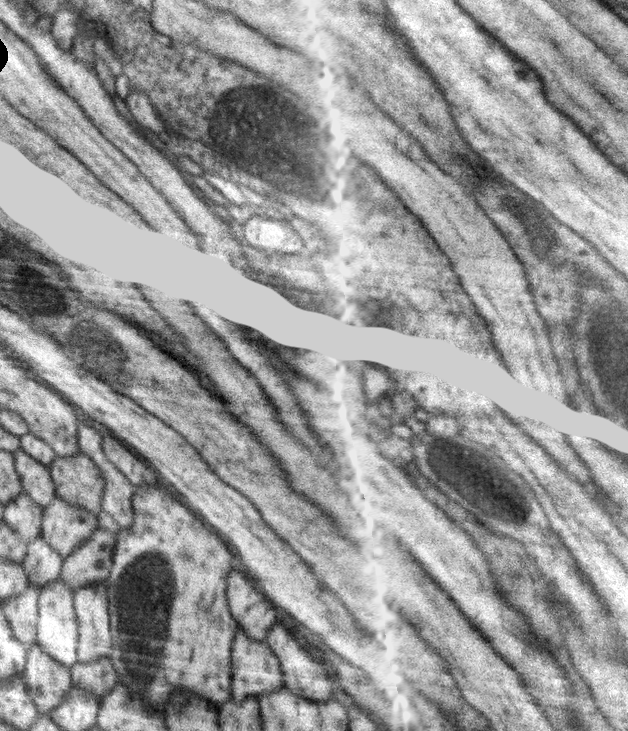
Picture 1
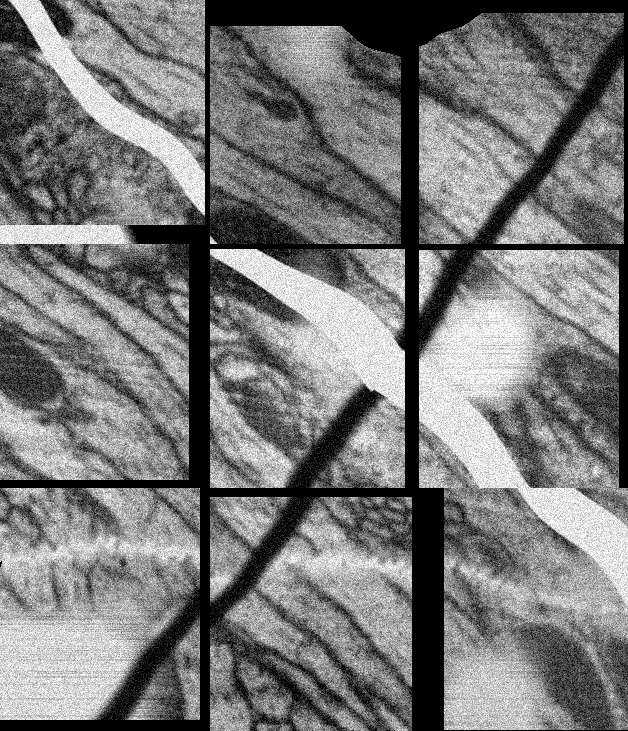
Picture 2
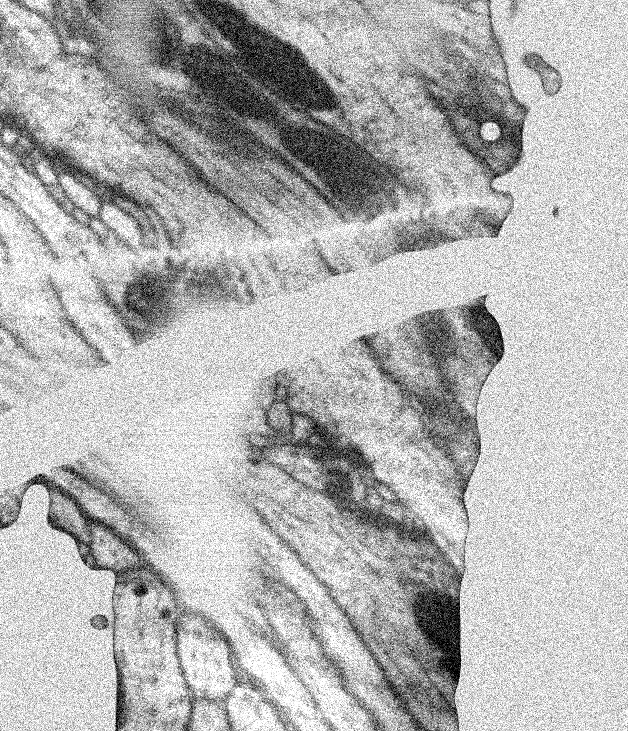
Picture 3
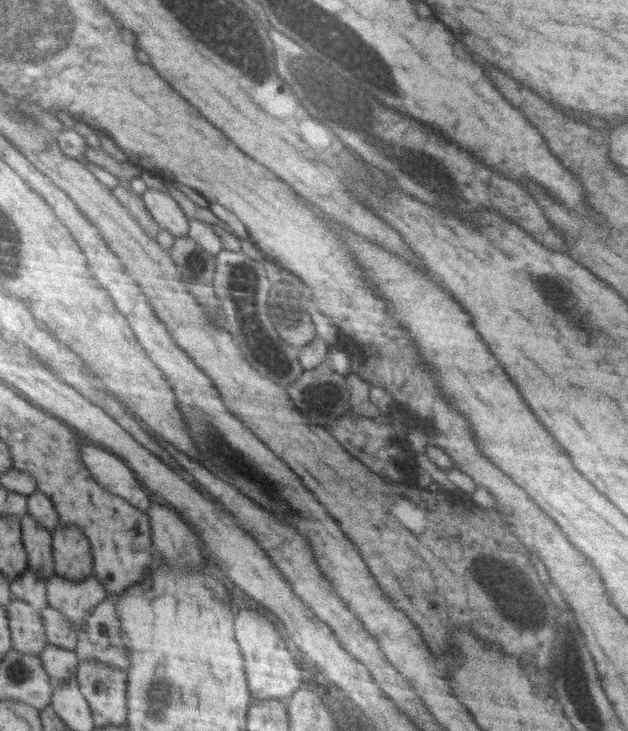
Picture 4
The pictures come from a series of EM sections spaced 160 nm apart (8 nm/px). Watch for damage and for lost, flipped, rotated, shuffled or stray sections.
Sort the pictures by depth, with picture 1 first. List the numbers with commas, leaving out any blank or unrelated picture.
1, 2, 3, 4

